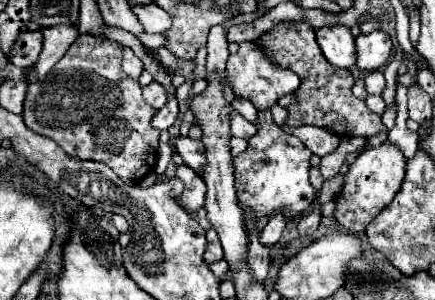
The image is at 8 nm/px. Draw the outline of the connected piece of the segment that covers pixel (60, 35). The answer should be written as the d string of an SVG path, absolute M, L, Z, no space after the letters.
M63 23L55 27L43 27L41 35L43 35L43 51L33 67L37 71L37 77L43 77L47 71L53 69L53 65L73 45L79 31L77 31L77 23Z

